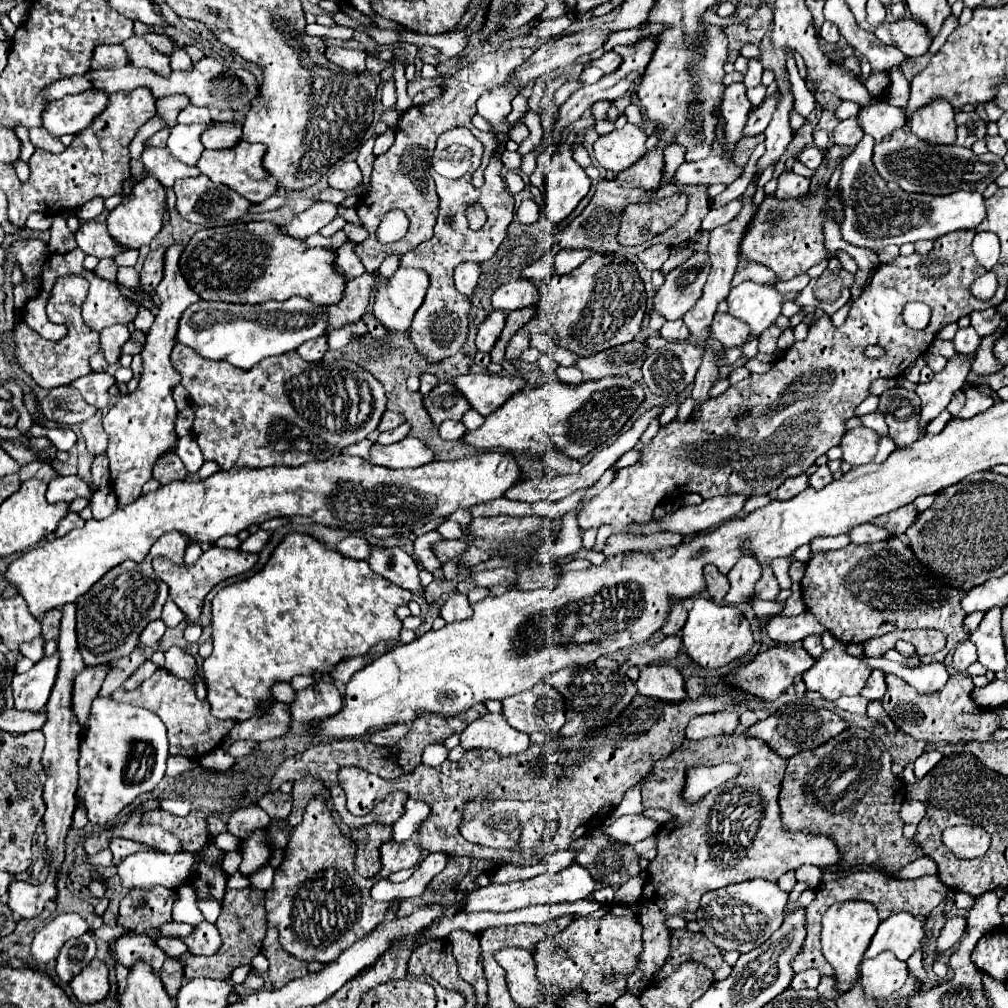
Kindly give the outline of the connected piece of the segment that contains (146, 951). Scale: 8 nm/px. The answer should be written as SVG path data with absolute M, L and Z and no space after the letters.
M125 934L125 936L121 936L115 944L115 954L113 956L125 968L129 968L137 958L143 958L157 972L163 968L163 962L167 958L163 954L163 950L159 950L159 946L155 946L155 942L145 934Z

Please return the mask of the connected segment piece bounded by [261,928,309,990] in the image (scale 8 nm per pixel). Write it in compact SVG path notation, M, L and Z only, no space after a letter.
M267 928L267 936L263 940L263 948L261 948L263 956L269 960L269 980L273 982L273 988L281 988L287 982L295 980L295 978L303 978L309 974L307 970L307 962L297 960L295 956L287 954L279 940L277 940L277 930L275 928Z

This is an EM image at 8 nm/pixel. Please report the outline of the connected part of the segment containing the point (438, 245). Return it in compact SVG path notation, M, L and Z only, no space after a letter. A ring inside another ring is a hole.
M493 154L489 160L489 166L485 168L483 188L471 186L471 172L467 172L459 180L447 180L447 178L439 176L433 168L433 156L430 162L430 174L437 184L437 194L441 200L439 202L439 218L435 224L435 236L427 242L419 244L417 248L405 252L399 260L399 266L417 268L417 270L427 272L427 276L429 276L429 288L425 294L425 302L413 318L409 336L413 340L413 344L417 346L417 350L421 352L421 356L427 362L435 364L435 362L455 356L461 350L461 346L465 344L467 332L469 332L471 304L469 304L469 298L463 296L461 292L457 292L457 288L455 288L455 282L453 282L455 266L459 266L461 262L481 264L481 262L487 262L497 252L497 248L503 242L503 238L507 236L507 228L513 220L513 196L505 190L505 184L501 178L499 154ZM475 202L479 202L479 206L487 214L487 224L479 230L471 230L469 220L467 220L467 210Z

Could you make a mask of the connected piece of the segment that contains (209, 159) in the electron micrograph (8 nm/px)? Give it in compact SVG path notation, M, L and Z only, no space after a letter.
M239 140L235 148L231 150L203 150L197 168L201 173L217 182L217 184L225 184L229 188L233 188L237 194L241 194L243 198L247 198L249 202L263 202L265 198L269 198L271 194L275 194L275 180L265 172L261 158L265 154L265 146L263 144L249 144L245 140Z

